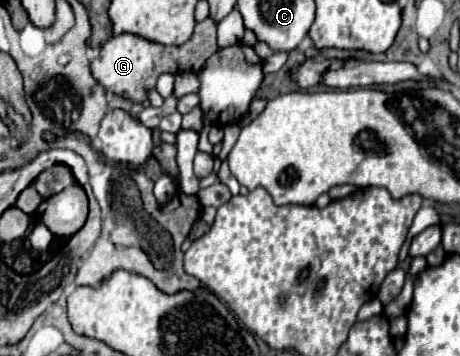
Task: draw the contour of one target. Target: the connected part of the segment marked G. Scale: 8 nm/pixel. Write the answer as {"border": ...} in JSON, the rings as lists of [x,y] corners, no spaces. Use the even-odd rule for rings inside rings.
{"border":[[[205,18],[203,22],[197,22],[191,40],[187,40],[183,46],[163,46],[159,42],[151,42],[147,38],[127,32],[113,36],[101,46],[99,58],[91,62],[91,72],[105,90],[111,90],[133,102],[141,102],[145,100],[145,90],[155,88],[159,74],[173,70],[193,70],[193,72],[199,70],[199,66],[219,48],[215,30],[217,30],[215,20]]]}

